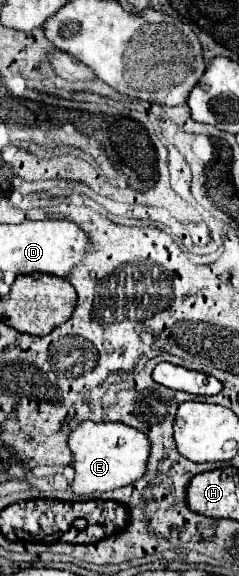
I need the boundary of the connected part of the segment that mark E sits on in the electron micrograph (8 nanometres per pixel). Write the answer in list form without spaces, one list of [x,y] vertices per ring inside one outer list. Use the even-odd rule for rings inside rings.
[[[83,421],[79,423],[67,437],[69,451],[73,455],[71,467],[75,469],[75,477],[69,489],[77,495],[93,493],[93,491],[111,491],[133,483],[143,477],[147,455],[149,455],[149,439],[147,435],[133,431],[123,423],[111,421]]]

